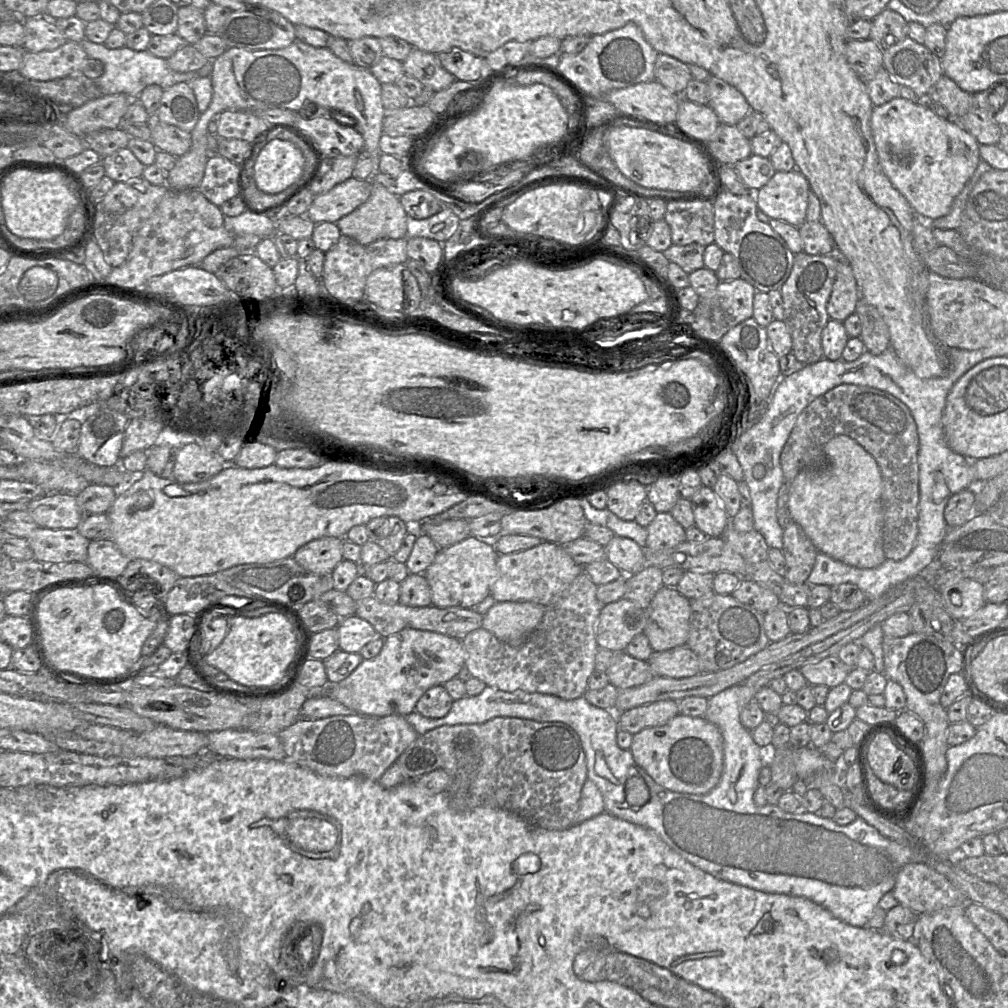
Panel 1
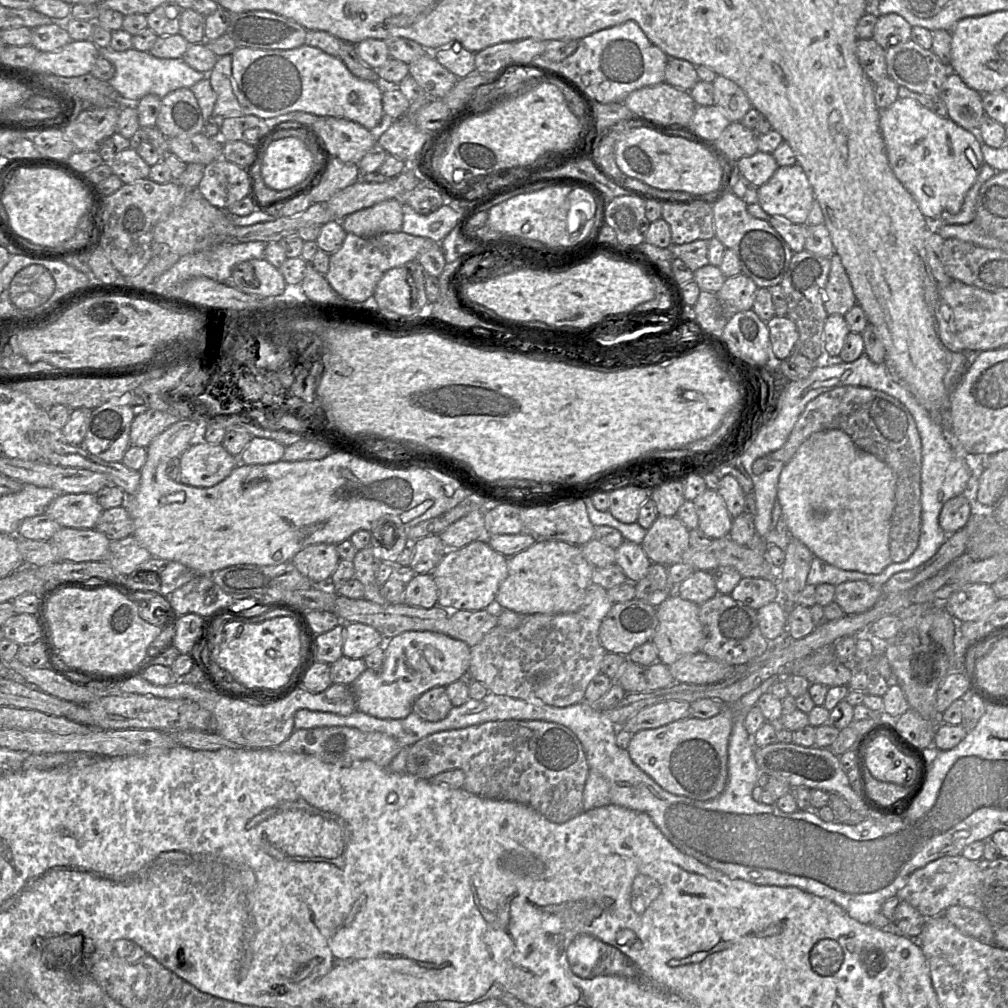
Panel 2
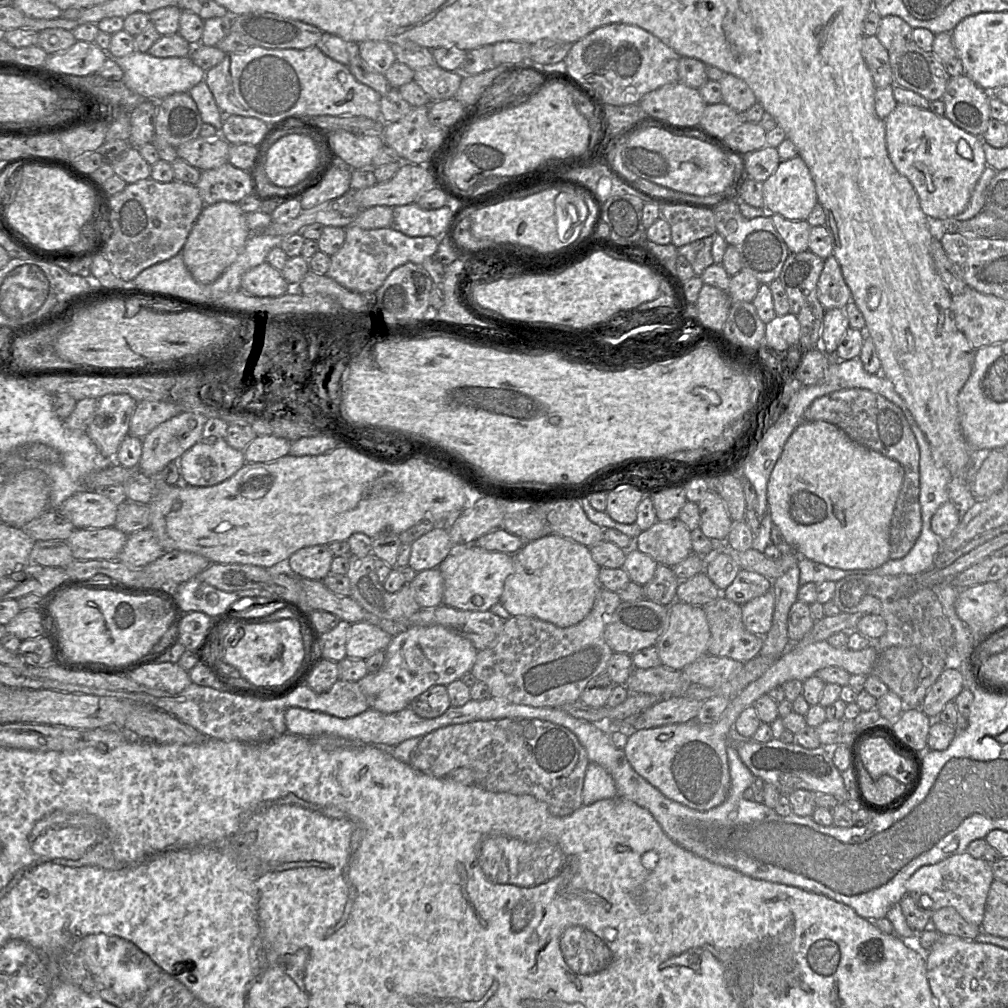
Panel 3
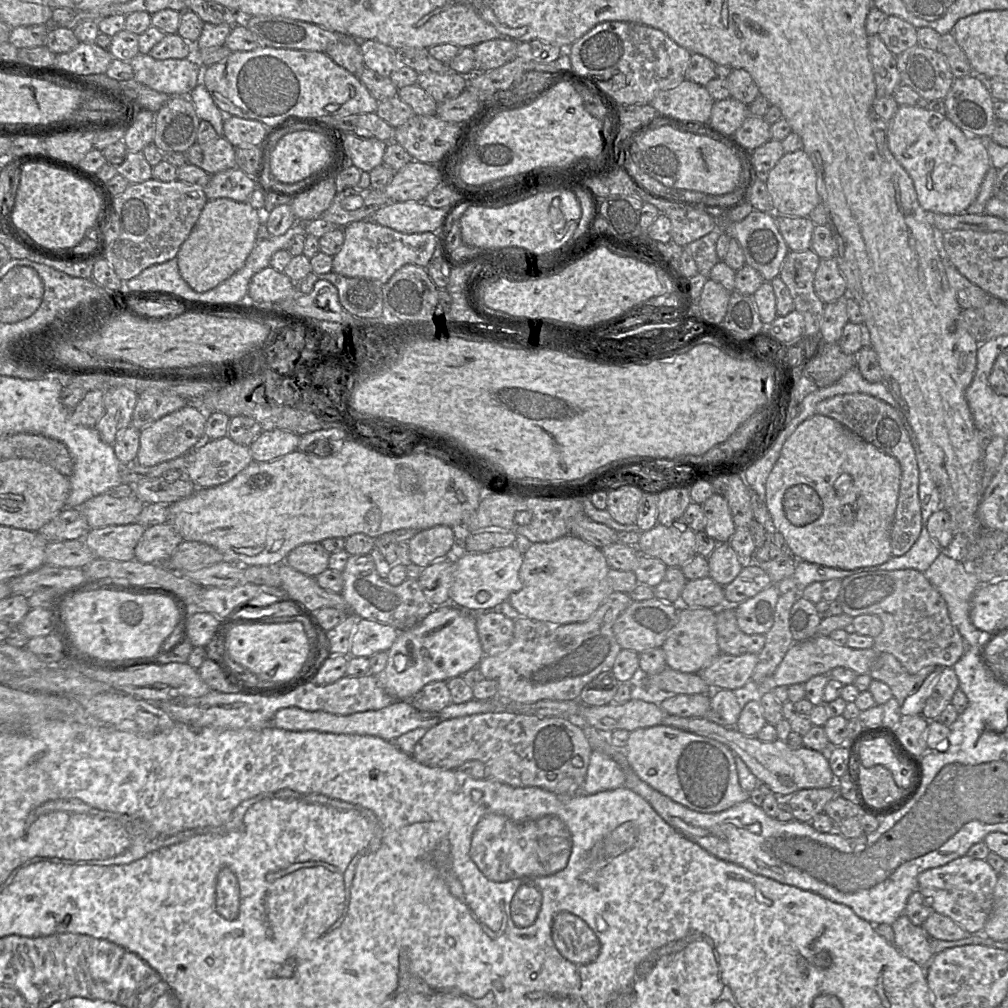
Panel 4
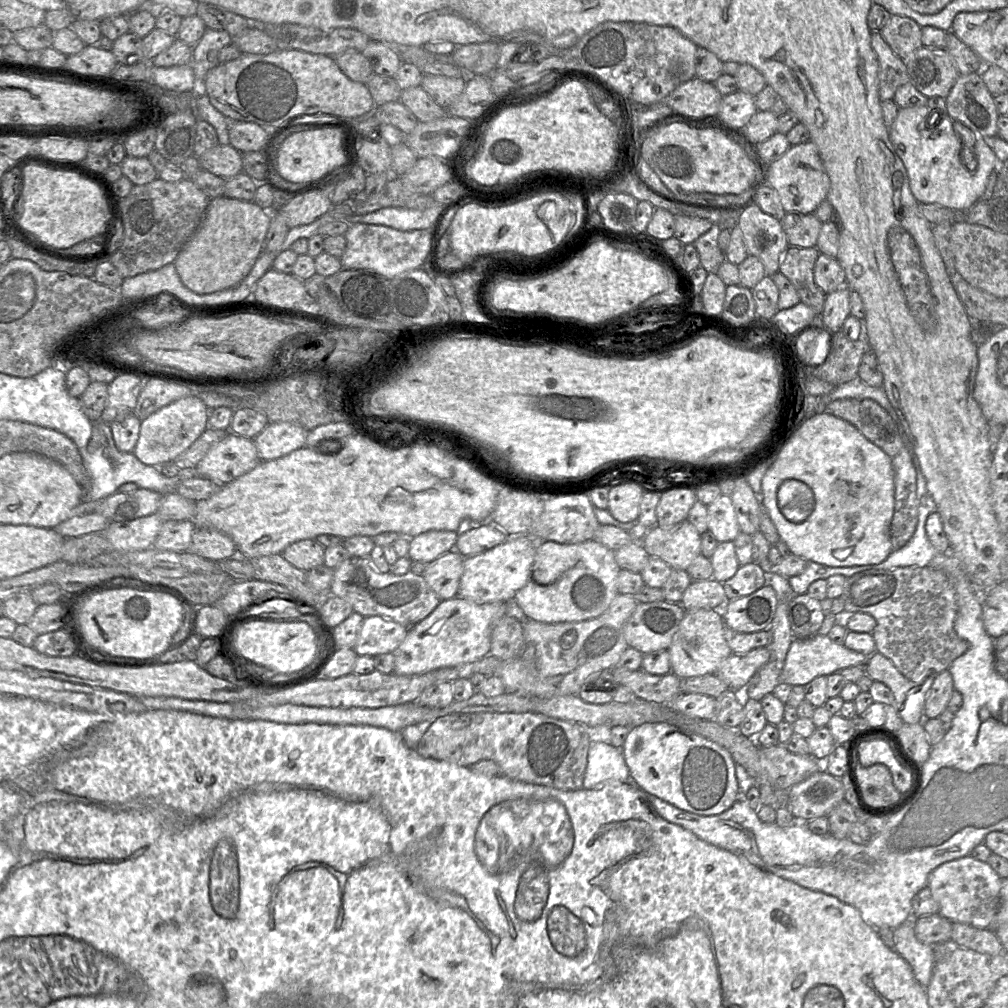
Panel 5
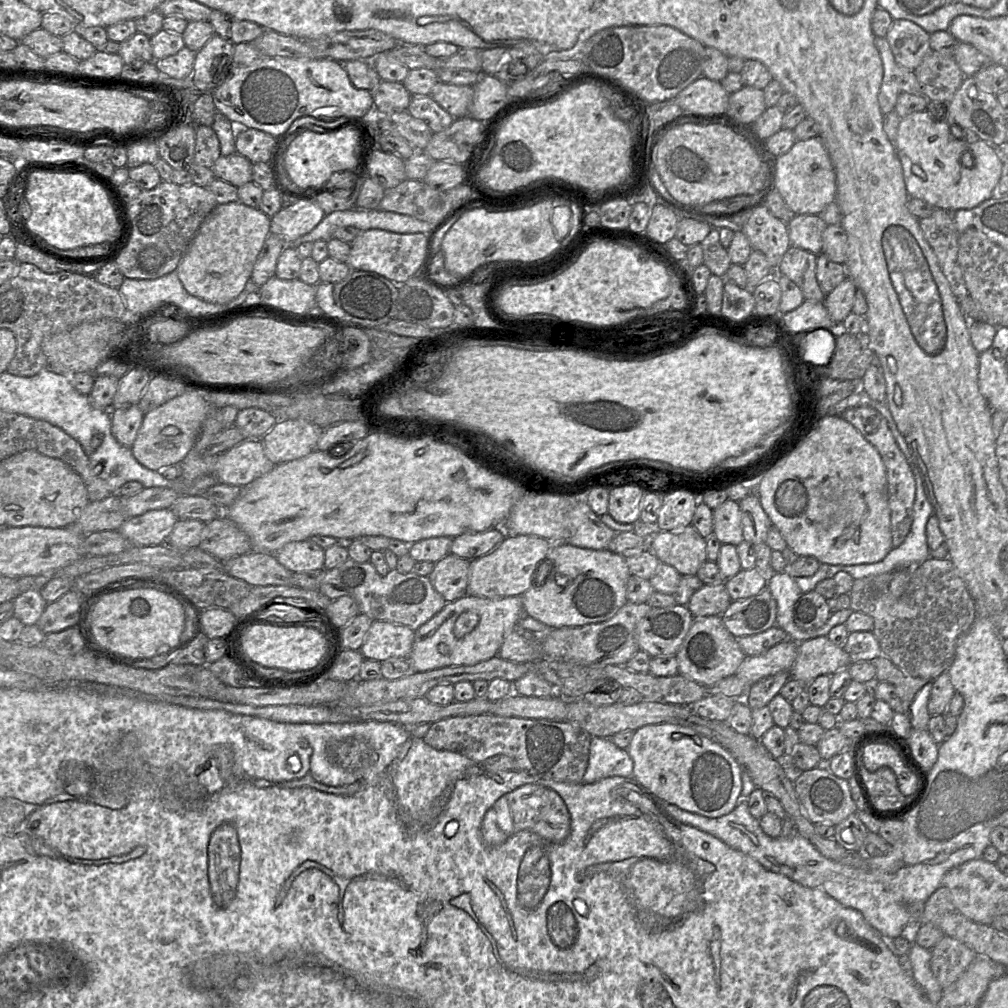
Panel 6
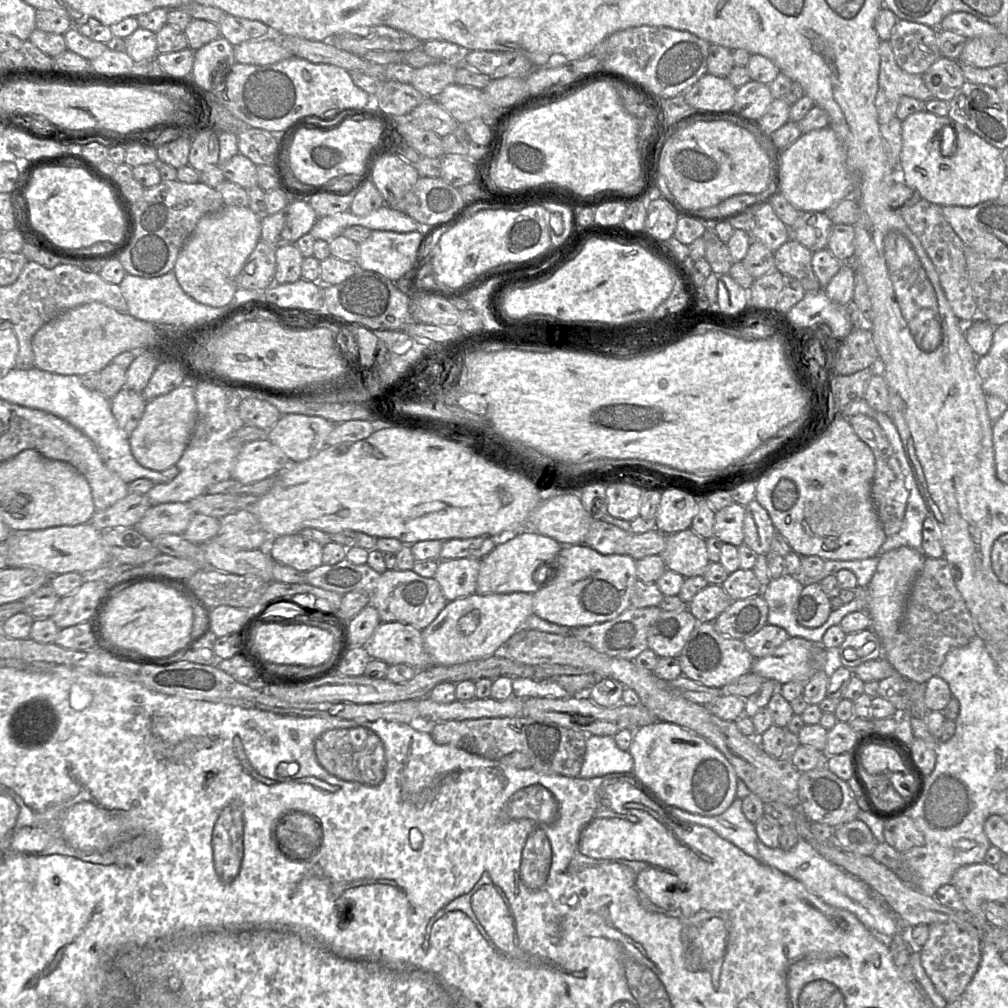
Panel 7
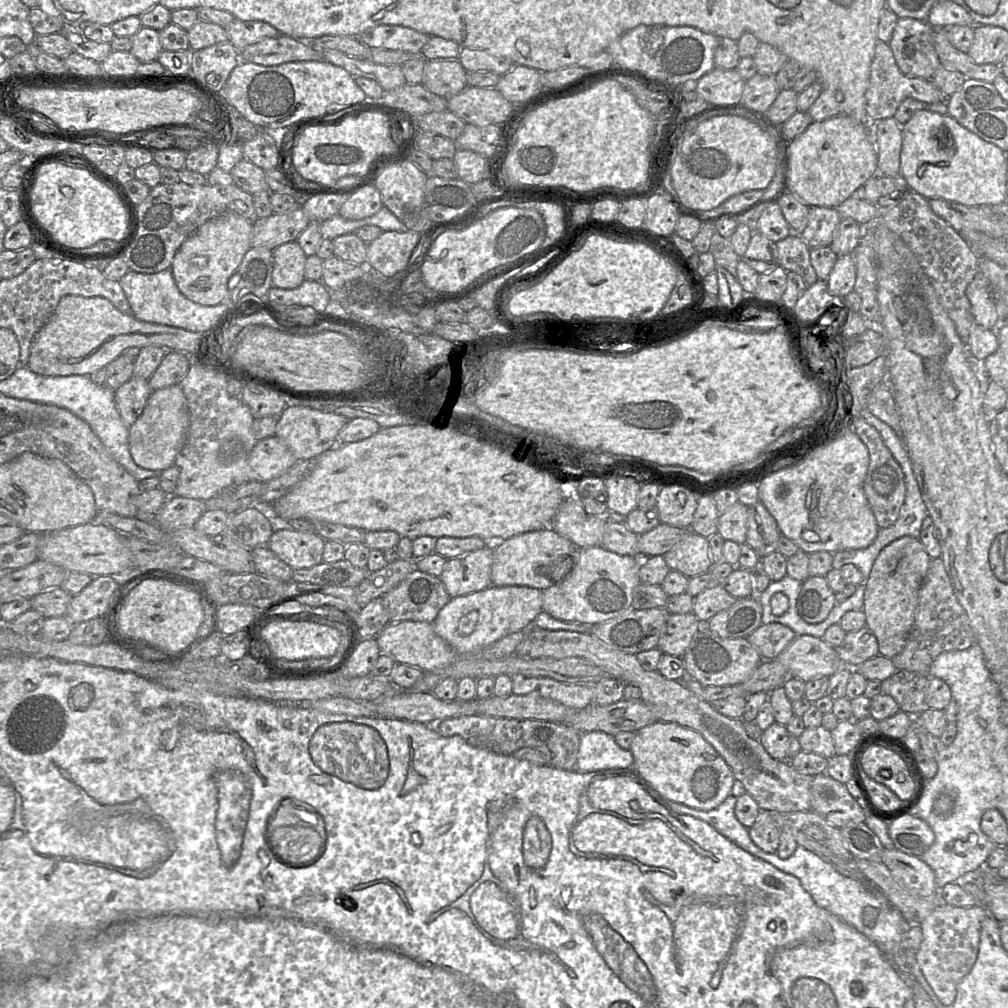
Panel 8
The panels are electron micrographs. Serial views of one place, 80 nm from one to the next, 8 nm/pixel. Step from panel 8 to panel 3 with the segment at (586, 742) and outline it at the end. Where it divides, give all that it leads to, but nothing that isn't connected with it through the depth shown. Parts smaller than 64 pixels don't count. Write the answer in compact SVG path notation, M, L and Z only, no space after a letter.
M590 762L582 791L583 804L590 805L599 800L614 798L616 790L612 776L600 765Z

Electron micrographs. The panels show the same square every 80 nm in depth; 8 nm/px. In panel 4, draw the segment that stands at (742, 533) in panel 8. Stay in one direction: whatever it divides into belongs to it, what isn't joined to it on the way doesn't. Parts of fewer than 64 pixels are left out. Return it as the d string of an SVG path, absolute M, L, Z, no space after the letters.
M714 493L702 504L702 508L706 517L704 531L718 544L729 543L737 527L726 498Z

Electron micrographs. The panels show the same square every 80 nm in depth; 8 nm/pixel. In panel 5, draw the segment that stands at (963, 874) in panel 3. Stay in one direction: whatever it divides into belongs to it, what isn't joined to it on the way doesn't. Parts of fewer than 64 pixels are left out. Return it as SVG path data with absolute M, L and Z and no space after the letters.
M964 856L946 862L934 869L928 878L927 887L939 906L939 914L951 922L964 923L976 928L987 928L1000 907L1002 878L983 861Z

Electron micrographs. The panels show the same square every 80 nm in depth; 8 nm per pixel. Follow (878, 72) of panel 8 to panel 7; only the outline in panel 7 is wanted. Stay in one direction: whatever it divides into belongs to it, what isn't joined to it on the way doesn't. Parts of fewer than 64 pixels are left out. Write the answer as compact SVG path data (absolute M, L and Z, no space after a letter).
M880 41L879 55L880 66L875 107L879 124L884 124L896 116L901 97L910 96L927 102L932 95L922 75L907 73L898 66L888 41Z

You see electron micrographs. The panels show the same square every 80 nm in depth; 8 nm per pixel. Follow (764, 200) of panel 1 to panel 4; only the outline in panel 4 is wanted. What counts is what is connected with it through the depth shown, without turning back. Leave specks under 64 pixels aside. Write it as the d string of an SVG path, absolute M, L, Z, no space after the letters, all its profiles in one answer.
M803 149L785 153L765 176L759 177L765 177L765 183L773 202L773 211L776 214L808 217L821 202L817 191L816 170Z

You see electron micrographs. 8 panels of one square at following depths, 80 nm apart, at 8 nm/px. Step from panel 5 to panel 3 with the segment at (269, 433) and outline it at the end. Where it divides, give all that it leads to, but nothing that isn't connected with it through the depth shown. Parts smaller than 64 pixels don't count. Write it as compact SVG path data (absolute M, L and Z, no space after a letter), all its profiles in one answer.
M258 435L244 449L247 463L271 462L289 454L292 442L273 435Z

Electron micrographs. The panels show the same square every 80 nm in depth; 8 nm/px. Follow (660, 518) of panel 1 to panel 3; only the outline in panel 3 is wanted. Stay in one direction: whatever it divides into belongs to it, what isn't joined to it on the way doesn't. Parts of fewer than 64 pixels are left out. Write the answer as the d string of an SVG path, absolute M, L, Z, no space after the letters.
M678 518L656 521L635 538L634 547L659 564L672 567L693 553L691 531Z

